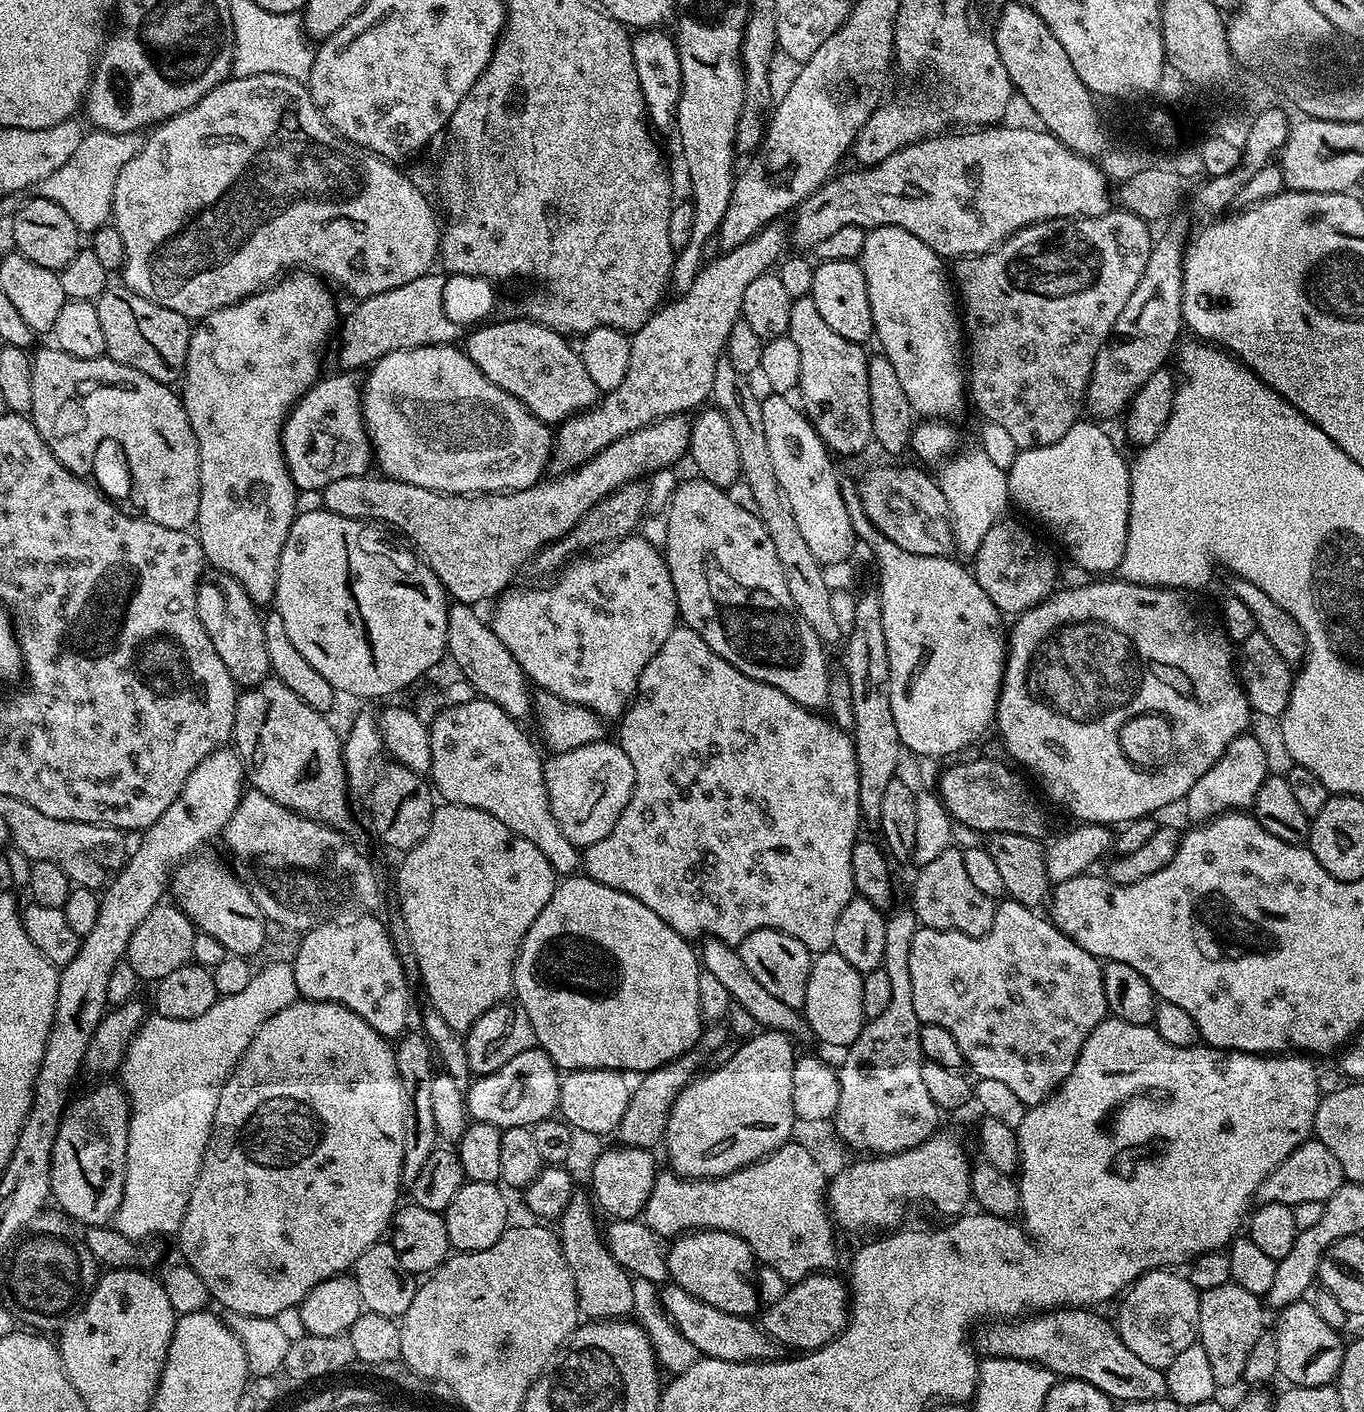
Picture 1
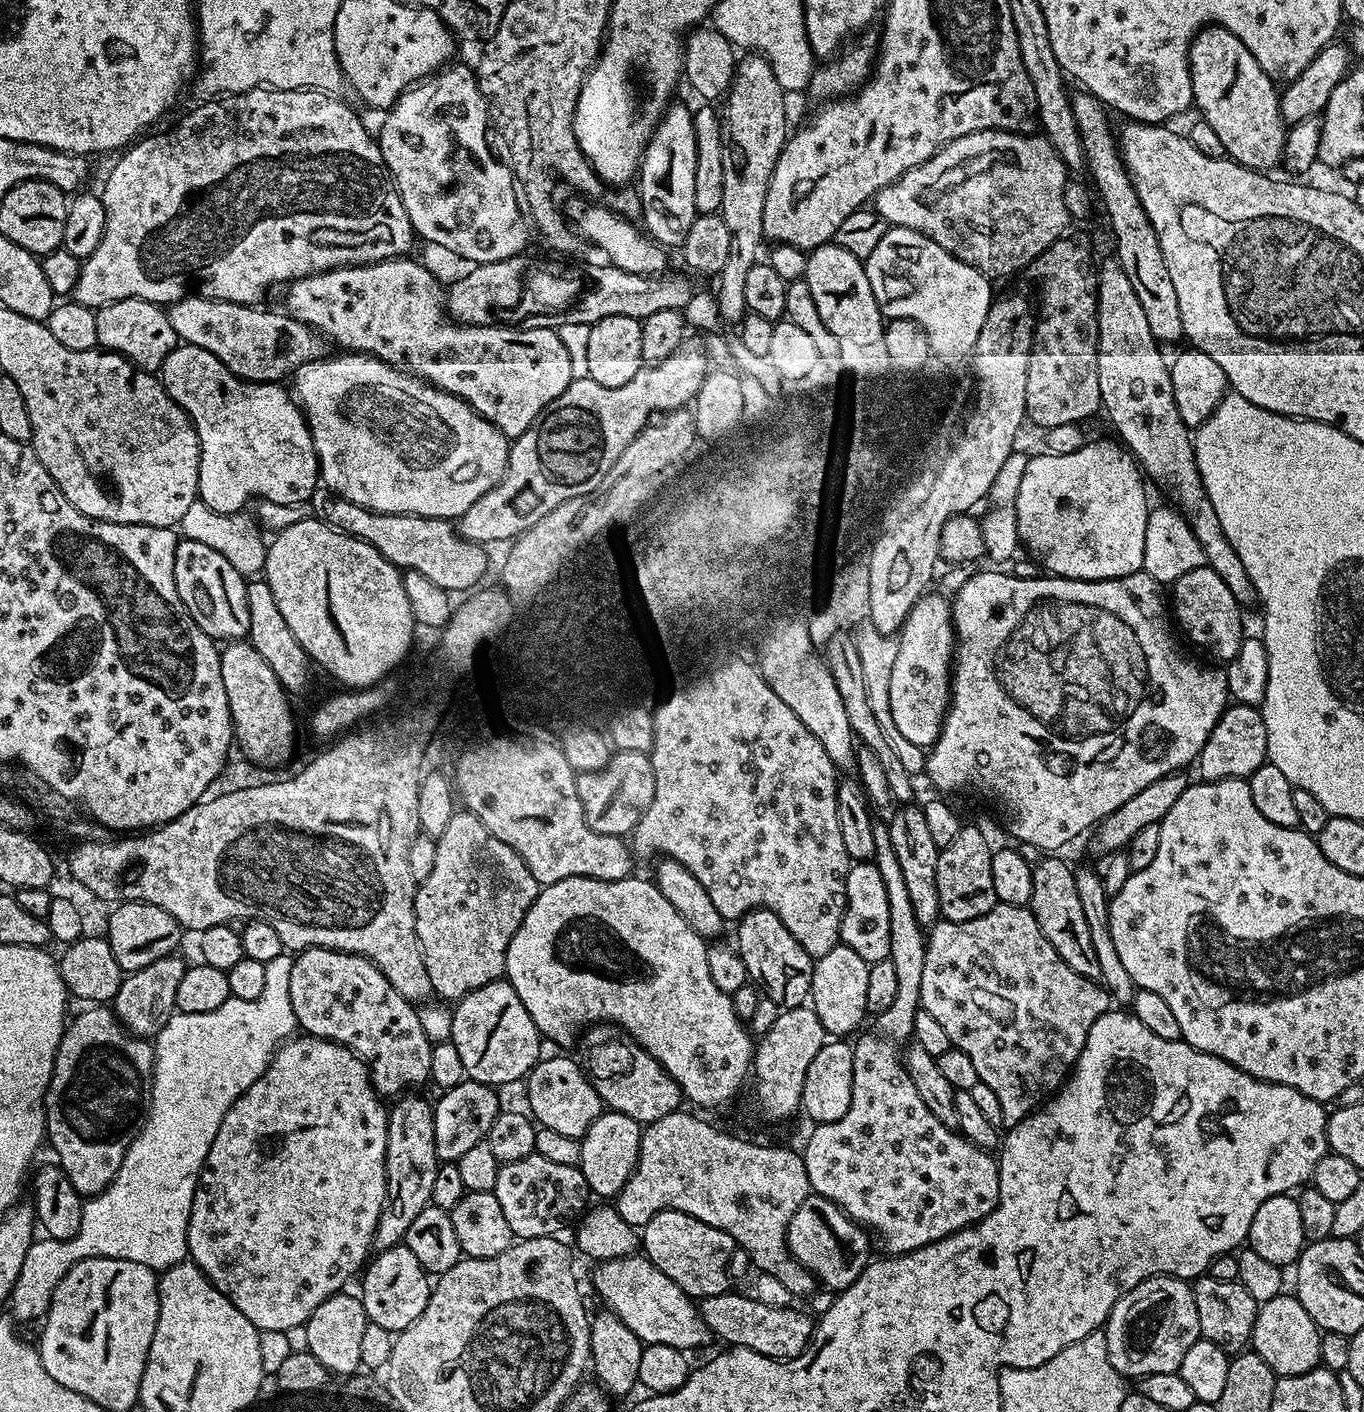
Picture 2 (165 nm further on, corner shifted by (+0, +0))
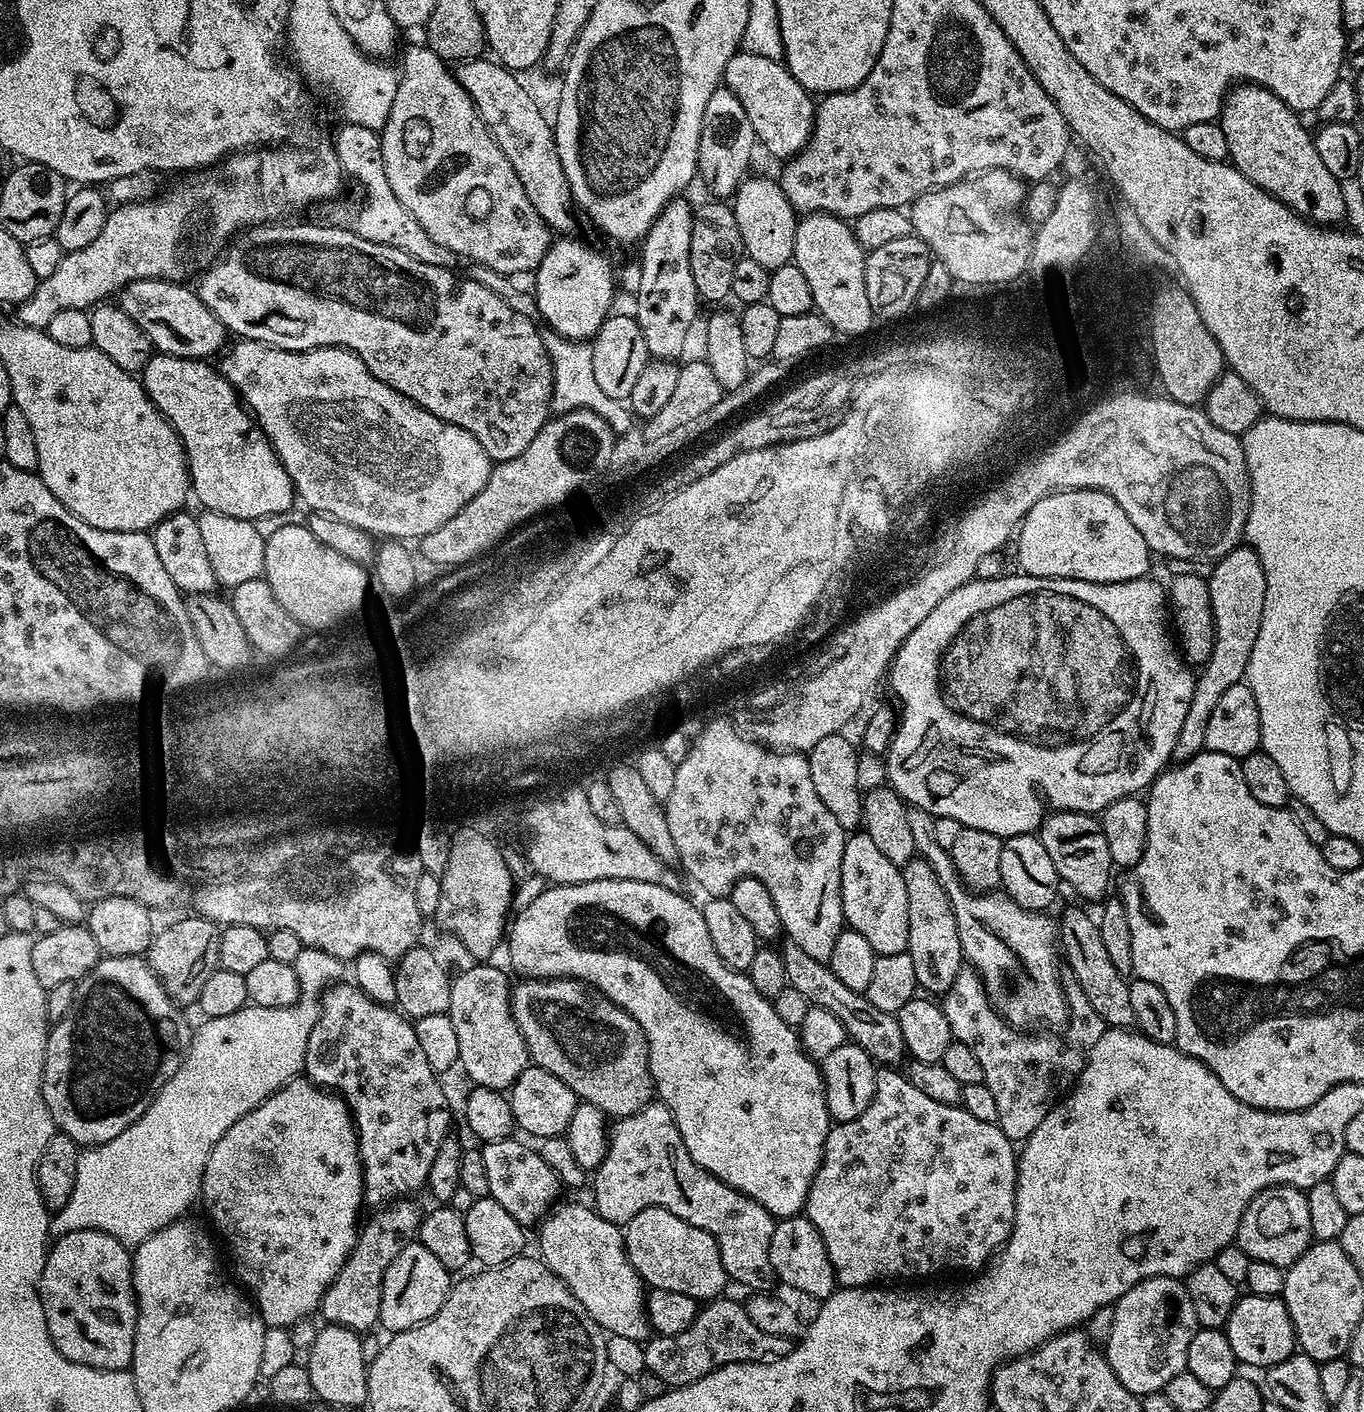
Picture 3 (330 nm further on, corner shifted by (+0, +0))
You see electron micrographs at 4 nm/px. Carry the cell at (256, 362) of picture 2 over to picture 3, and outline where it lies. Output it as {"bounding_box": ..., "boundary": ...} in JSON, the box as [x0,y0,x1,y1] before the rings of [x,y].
{"bounding_box":[118,280,226,360],"boundary":[[[174,280],[130,282],[120,289],[118,303],[123,312],[130,314],[130,318],[138,322],[142,334],[150,338],[157,353],[165,356],[185,356],[191,360],[212,358],[212,355],[215,357],[225,347],[226,330],[222,322],[214,318],[210,306],[206,306],[206,302],[198,298],[195,290],[184,287],[188,286]]]}

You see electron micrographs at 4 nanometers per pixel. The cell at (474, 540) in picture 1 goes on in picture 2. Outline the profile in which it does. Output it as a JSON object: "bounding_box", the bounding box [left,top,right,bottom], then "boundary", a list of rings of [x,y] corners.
{"bounding_box":[311,486,488,594],"boundary":[[[323,486],[316,487],[311,504],[315,519],[362,542],[370,542],[370,546],[374,546],[378,554],[382,554],[397,568],[426,574],[426,578],[430,578],[434,586],[442,586],[450,594],[464,594],[475,589],[488,568],[488,556],[484,553],[487,551],[461,534],[452,520],[375,512],[366,506],[339,499],[330,489]]]}

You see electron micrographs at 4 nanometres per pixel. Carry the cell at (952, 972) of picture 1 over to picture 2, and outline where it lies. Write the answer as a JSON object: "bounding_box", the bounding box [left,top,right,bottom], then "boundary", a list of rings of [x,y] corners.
{"bounding_box":[920,902,1110,1126],"boundary":[[[998,902],[982,918],[974,918],[970,922],[950,922],[941,919],[927,929],[926,966],[922,970],[920,1006],[942,1025],[942,1030],[946,1030],[946,1038],[950,1038],[952,1047],[962,1050],[962,1054],[967,1054],[970,1062],[974,1062],[974,1070],[978,1070],[980,1083],[994,1090],[998,1102],[1002,1102],[1004,1124],[1011,1126],[1017,1124],[1019,1120],[1026,1119],[1031,1112],[1035,1112],[1045,1099],[1051,1097],[1068,1079],[1076,1066],[1076,1059],[1082,1054],[1082,1046],[1086,1046],[1086,1034],[1090,1034],[1090,1026],[1098,1022],[1102,1013],[1109,1011],[1110,997],[1102,983],[1078,974],[1078,970],[1070,970],[1070,966],[1066,966],[1062,958],[1058,958],[1058,950],[1054,950],[1054,946],[1046,942],[1046,934],[1042,934],[1031,907]]]}

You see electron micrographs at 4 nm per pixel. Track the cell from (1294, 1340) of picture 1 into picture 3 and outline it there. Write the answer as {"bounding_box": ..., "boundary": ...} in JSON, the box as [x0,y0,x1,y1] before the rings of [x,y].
{"bounding_box":[1226,1294,1297,1370],"boundary":[[[1244,1294],[1237,1299],[1226,1325],[1230,1347],[1241,1365],[1253,1364],[1259,1370],[1272,1368],[1297,1351],[1296,1331],[1283,1299]]]}

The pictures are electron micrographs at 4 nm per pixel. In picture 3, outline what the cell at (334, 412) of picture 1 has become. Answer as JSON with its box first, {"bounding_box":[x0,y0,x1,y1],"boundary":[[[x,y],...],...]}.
{"bounding_box":[142,354,297,521],"boundary":[[[154,354],[146,362],[142,373],[142,383],[146,394],[158,406],[158,410],[172,423],[172,429],[184,447],[188,459],[188,479],[190,492],[204,503],[209,512],[230,514],[230,518],[254,521],[262,515],[282,514],[290,511],[297,503],[296,487],[290,474],[286,472],[278,454],[268,441],[268,436],[256,423],[251,412],[244,407],[236,388],[221,374],[217,367],[212,368],[207,359],[191,360],[185,356],[165,356]]]}

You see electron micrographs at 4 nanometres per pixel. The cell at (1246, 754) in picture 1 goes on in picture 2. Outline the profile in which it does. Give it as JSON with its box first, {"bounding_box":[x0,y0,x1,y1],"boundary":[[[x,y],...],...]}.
{"bounding_box":[1198,703,1267,781],"boundary":[[[1233,703],[1225,708],[1222,718],[1218,718],[1214,730],[1206,738],[1206,746],[1202,746],[1198,757],[1199,779],[1206,781],[1247,778],[1254,774],[1254,770],[1261,768],[1267,758],[1266,722],[1259,707]]]}

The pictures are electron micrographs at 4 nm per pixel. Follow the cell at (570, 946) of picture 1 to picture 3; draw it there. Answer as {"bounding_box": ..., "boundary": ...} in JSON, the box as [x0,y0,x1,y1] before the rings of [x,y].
{"bounding_box":[506,880,830,1218],"boundary":[[[595,880],[581,884],[548,886],[542,894],[538,894],[538,898],[534,898],[534,902],[530,902],[530,906],[515,913],[506,932],[506,948],[507,944],[508,960],[512,963],[513,973],[521,972],[519,975],[524,978],[585,980],[636,1019],[638,1026],[642,1026],[648,1043],[648,1059],[652,1065],[655,1095],[659,1103],[665,1104],[672,1111],[676,1129],[682,1134],[682,1142],[686,1142],[686,1150],[690,1150],[690,1158],[694,1158],[694,1162],[702,1166],[702,1170],[714,1174],[714,1178],[746,1194],[774,1218],[798,1216],[805,1211],[808,1191],[824,1156],[824,1143],[830,1127],[824,1097],[824,1073],[821,1065],[804,1051],[797,1029],[786,1026],[786,1022],[778,1018],[778,1010],[774,1010],[771,1000],[754,990],[754,982],[750,982],[748,973],[728,968],[726,962],[718,958],[718,950],[714,950],[714,942],[710,940],[710,930],[706,930],[706,918],[697,905],[695,908],[680,892],[671,892],[650,882]]]}

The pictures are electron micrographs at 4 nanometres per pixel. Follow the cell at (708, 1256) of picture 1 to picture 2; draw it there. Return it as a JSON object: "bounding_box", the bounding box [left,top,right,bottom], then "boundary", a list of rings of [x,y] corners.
{"bounding_box":[642,1208,736,1298],"boundary":[[[669,1208],[662,1210],[658,1214],[654,1214],[654,1218],[650,1218],[650,1222],[646,1222],[642,1226],[643,1255],[647,1256],[650,1262],[654,1262],[654,1266],[658,1270],[662,1270],[662,1274],[666,1274],[666,1278],[674,1278],[676,1285],[693,1298],[703,1298],[729,1291],[728,1263],[732,1260],[732,1252],[736,1251],[736,1243],[734,1238],[730,1238],[730,1234],[726,1234],[714,1226],[706,1226],[706,1222],[698,1222],[698,1218],[694,1218],[690,1214],[682,1214],[678,1210]]]}

